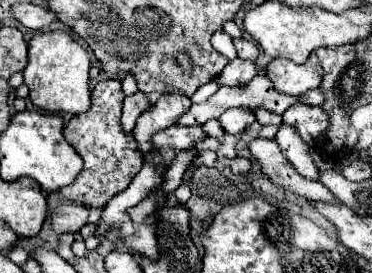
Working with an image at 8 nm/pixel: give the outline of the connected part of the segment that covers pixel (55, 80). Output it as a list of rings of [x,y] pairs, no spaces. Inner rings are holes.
[[[67,31],[35,33],[29,41],[29,63],[23,69],[25,85],[29,87],[31,101],[45,111],[65,111],[71,115],[89,111],[89,69],[91,61],[87,51]]]

